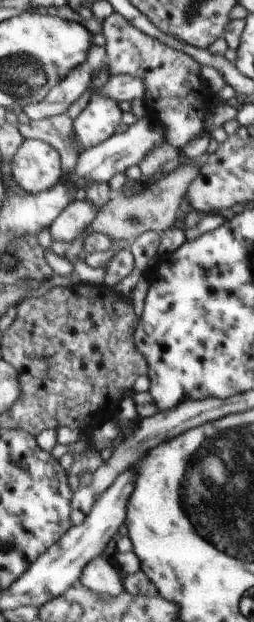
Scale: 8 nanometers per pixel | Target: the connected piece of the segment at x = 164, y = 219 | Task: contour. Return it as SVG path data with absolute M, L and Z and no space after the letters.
M183 164L170 174L163 175L162 179L146 187L144 192L128 198L124 194L118 194L101 210L98 218L86 229L71 245L66 253L66 258L74 264L84 258L86 254L86 238L94 233L102 233L111 236L114 240L128 240L135 243L143 234L156 231L163 233L169 228L173 228L179 218L180 208L189 194L189 188L200 176L201 168L192 164Z

